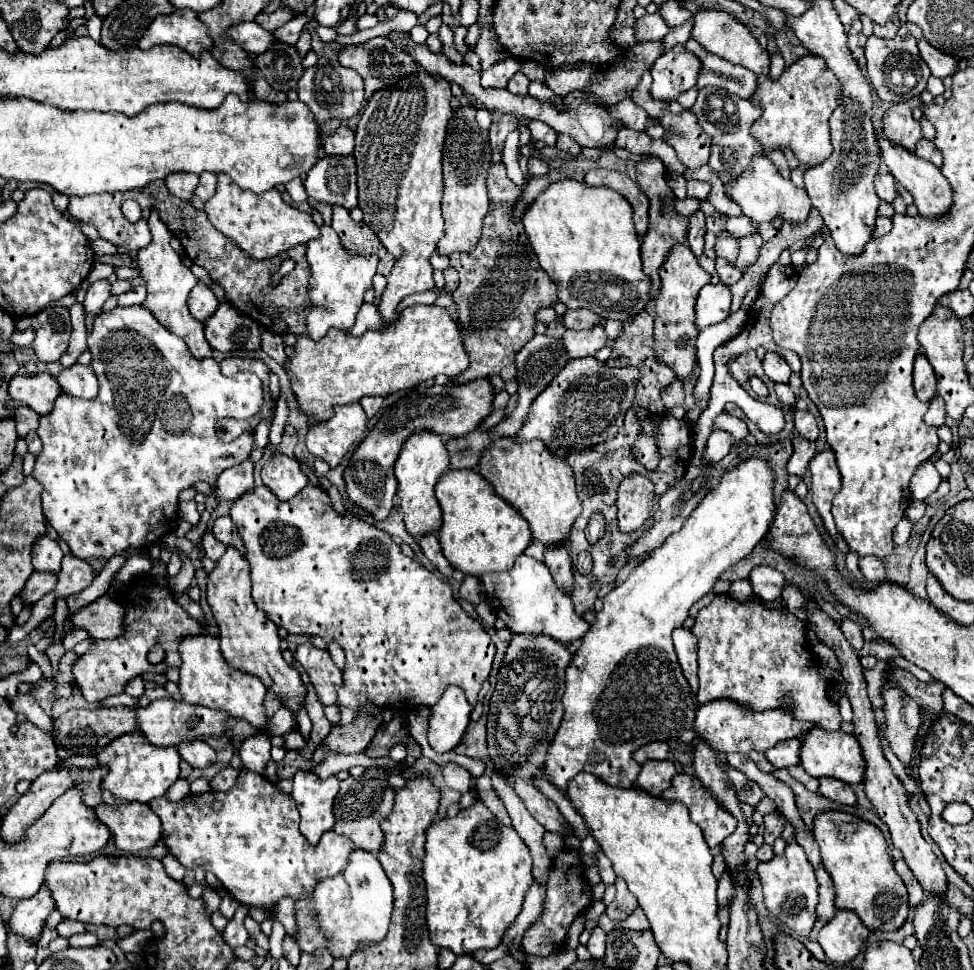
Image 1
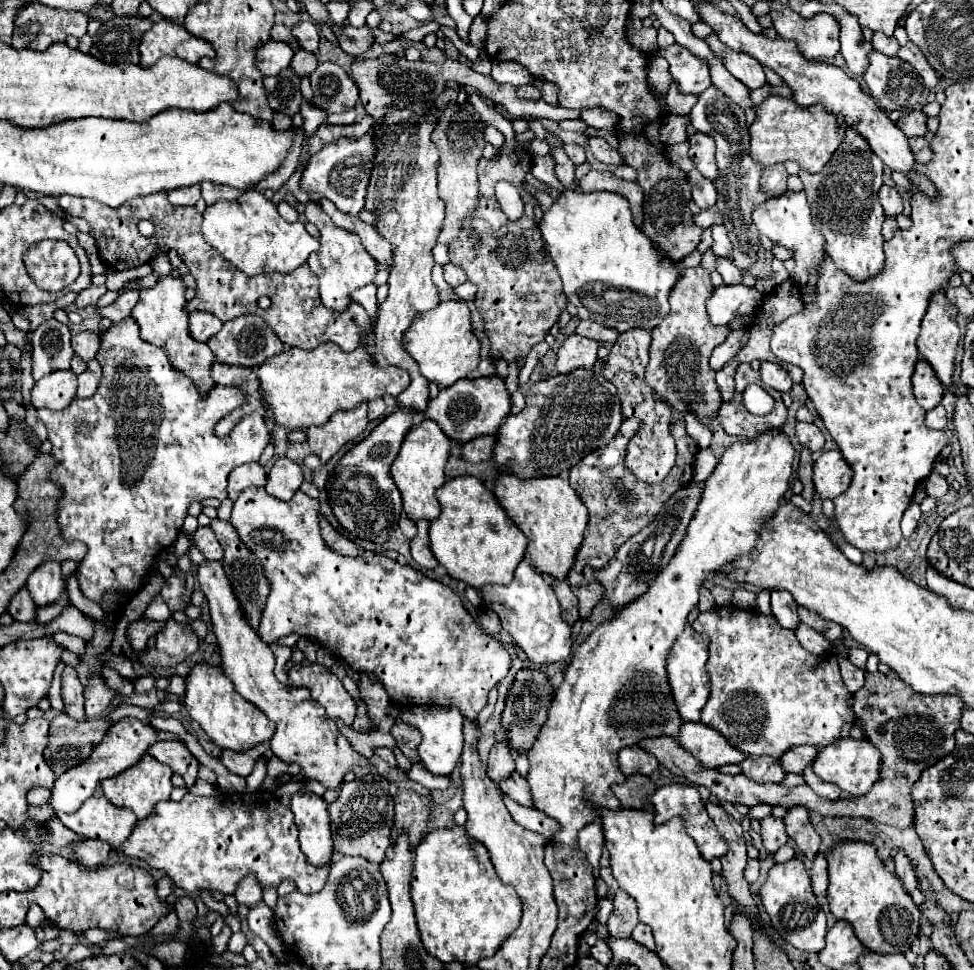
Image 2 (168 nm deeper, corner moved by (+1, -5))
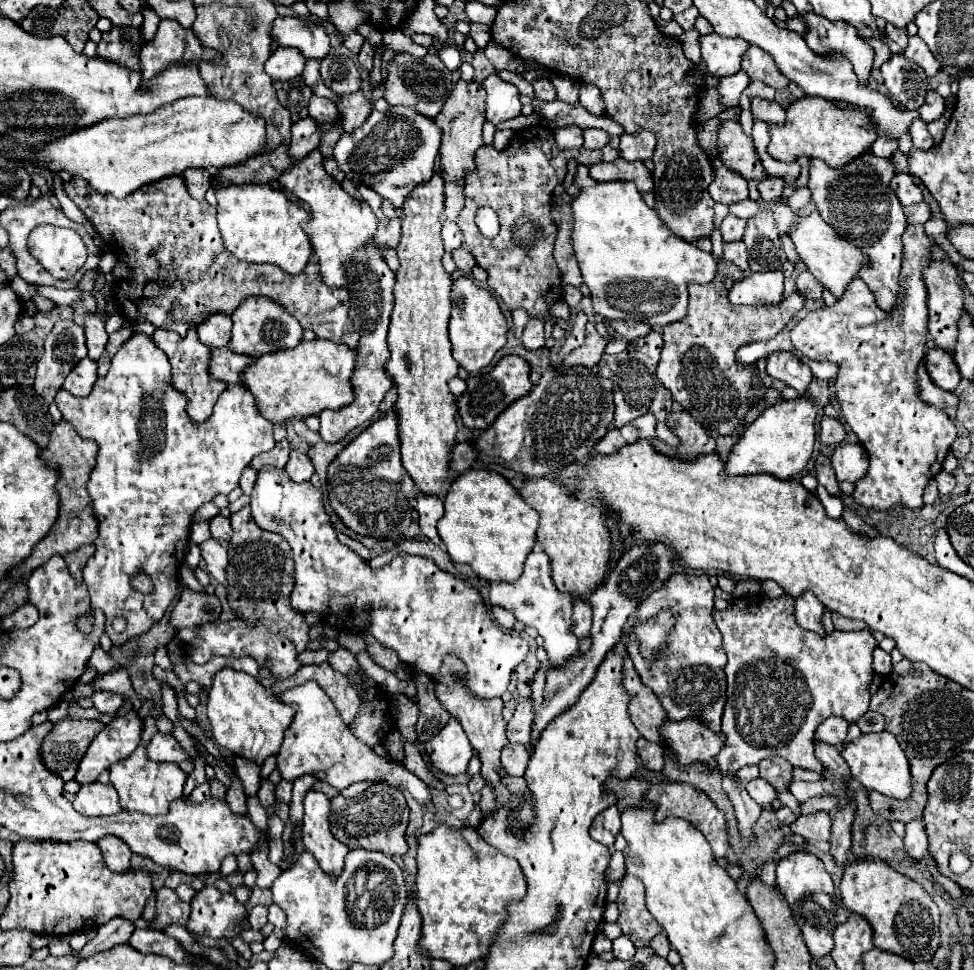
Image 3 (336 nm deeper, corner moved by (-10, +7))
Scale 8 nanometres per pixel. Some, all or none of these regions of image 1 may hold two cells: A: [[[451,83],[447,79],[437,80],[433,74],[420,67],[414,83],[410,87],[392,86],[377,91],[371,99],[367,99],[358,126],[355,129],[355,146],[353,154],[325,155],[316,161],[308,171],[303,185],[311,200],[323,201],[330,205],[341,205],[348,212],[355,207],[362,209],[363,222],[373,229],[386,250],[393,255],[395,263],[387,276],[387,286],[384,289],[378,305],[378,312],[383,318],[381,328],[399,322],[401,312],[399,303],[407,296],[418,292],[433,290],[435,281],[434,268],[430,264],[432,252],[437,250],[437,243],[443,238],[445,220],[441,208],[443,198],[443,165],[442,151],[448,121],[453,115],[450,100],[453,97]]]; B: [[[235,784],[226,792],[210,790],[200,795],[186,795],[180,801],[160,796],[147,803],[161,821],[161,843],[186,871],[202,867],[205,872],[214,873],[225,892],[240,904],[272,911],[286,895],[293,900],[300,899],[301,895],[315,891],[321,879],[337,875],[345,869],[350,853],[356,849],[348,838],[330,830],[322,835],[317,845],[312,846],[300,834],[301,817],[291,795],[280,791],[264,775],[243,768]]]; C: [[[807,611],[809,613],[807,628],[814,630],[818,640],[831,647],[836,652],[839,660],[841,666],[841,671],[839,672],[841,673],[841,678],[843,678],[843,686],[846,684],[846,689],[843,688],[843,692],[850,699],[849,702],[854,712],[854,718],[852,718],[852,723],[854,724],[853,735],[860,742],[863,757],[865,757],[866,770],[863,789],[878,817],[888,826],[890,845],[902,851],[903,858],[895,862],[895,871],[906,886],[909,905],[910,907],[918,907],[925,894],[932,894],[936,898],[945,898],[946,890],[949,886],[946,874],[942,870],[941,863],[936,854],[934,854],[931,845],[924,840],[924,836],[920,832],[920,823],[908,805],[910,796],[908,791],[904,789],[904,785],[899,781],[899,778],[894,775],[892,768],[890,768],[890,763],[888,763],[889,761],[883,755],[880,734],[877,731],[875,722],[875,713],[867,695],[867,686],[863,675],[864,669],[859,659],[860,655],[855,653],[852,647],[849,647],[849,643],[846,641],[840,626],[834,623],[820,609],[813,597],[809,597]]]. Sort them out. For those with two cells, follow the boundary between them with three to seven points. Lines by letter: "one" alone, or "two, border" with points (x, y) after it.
A: two, border (353, 154), (356, 168), (357, 206)
B: one
C: two, border (903, 858), (913, 876), (925, 893)

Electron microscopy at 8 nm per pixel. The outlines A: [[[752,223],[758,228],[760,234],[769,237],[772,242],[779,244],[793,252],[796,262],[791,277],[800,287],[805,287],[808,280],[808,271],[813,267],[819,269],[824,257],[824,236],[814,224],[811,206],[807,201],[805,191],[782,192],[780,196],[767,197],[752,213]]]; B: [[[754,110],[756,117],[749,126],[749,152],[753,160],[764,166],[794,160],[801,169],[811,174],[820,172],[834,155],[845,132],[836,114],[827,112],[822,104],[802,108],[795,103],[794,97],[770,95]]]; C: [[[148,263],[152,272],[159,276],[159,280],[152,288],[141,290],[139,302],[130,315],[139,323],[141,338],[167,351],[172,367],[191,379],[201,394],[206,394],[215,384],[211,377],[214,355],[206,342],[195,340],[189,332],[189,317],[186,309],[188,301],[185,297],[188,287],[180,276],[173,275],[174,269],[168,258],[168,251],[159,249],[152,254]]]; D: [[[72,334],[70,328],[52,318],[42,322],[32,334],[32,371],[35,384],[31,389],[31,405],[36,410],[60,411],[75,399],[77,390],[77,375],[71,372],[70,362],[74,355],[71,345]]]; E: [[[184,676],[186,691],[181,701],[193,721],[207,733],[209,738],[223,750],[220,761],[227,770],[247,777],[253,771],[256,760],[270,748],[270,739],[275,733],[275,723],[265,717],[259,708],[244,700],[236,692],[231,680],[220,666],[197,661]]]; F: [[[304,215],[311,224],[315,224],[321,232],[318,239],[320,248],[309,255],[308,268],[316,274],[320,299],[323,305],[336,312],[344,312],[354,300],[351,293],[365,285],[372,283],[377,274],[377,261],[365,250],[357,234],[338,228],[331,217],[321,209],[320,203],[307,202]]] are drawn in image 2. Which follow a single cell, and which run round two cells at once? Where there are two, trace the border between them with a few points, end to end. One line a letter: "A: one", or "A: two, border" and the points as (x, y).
A: one
B: one
C: one
D: two, border (69, 369), (45, 374), (35, 381)
E: two, border (269, 741), (261, 741), (240, 751), (226, 748), (223, 751)
F: one

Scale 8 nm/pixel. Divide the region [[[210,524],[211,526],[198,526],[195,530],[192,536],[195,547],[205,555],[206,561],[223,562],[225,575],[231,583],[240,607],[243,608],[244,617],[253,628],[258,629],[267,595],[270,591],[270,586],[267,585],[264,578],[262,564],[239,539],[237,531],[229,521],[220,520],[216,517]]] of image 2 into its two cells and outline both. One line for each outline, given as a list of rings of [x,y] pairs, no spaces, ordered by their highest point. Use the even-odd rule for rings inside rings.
[[[216,517],[210,524],[211,530],[213,530],[219,544],[223,547],[224,558],[222,562],[224,572],[231,583],[231,587],[233,588],[233,592],[235,592],[235,597],[238,599],[240,607],[243,608],[244,617],[253,628],[258,629],[267,595],[270,591],[270,586],[267,585],[264,578],[262,564],[252,555],[252,552],[247,549],[243,541],[239,539],[237,531],[235,531],[235,528],[233,528],[229,521],[220,520]]]
[[[198,526],[193,534],[195,547],[205,555],[206,561],[222,561],[224,551],[210,526]]]

